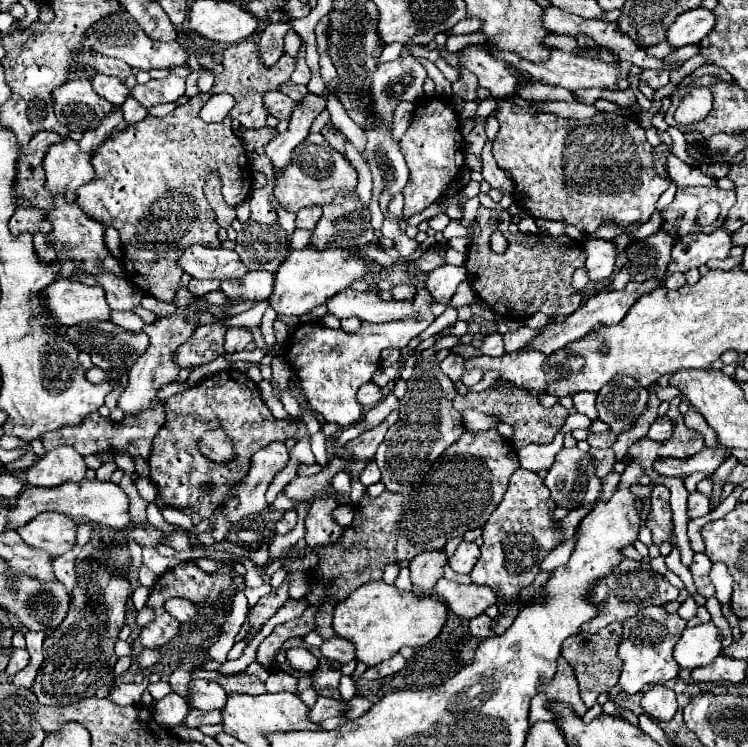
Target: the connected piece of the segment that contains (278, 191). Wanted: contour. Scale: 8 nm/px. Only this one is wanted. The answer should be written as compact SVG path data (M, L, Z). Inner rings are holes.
M317 133L309 135L295 149L295 153L291 155L291 165L287 165L287 169L283 169L283 173L277 177L273 193L287 211L297 213L299 209L311 205L323 207L331 203L335 195L351 193L351 189L355 187L357 187L357 171L351 167L349 161L343 159L341 153L337 153L331 145L327 145L321 133Z

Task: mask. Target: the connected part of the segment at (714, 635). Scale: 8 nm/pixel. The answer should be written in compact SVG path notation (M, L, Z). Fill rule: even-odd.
M709 621L695 627L687 627L675 645L675 661L681 667L695 669L709 665L721 651L719 629Z

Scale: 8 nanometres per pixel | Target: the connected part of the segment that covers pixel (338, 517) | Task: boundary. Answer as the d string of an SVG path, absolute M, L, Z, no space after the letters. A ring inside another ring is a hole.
M340 505L332 512L332 517L341 526L349 526L353 521L354 507Z

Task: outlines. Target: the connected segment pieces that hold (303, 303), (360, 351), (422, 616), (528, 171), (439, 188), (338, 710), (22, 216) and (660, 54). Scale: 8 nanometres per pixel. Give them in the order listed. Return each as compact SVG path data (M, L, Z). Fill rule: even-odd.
M289 249L287 259L275 273L275 289L267 299L279 315L305 315L313 307L323 305L327 297L333 297L341 289L347 289L353 281L367 275L369 263L359 257L349 257L345 249Z
M423 287L419 289L415 297L415 305L419 309L421 319L403 319L403 321L389 321L389 323L367 323L361 321L359 331L347 333L343 329L329 329L319 323L315 325L301 325L311 329L299 329L295 331L295 341L301 339L301 343L291 347L289 363L295 369L295 375L301 379L303 393L309 399L309 405L319 411L327 423L337 423L341 427L349 427L363 417L363 405L357 401L357 391L361 385L371 381L371 375L379 367L379 355L387 347L403 349L411 339L415 339L421 331L425 331L435 315L431 313L431 303L435 303L429 295L429 291Z
M371 581L353 591L353 597L335 605L333 629L339 637L355 643L357 659L367 667L373 667L399 653L401 647L423 647L433 641L445 627L447 605L435 595L415 595L399 591L395 585Z
M499 101L495 117L499 121L499 133L493 143L493 157L501 169L513 175L515 203L535 219L581 225L583 233L595 233L607 221L621 227L641 225L649 221L657 199L669 187L669 181L659 177L653 165L645 167L645 129L639 123L625 123L625 119L615 119L611 113L597 113L591 119L561 119L533 105L515 105L511 101Z
M425 99L417 105L415 117L411 127L401 139L403 157L411 171L411 179L403 189L405 195L405 209L403 217L409 219L415 213L421 213L431 203L435 203L445 187L457 177L459 169L465 163L465 141L459 129L459 117L449 101L443 99Z
M317 697L315 705L309 707L311 711L311 721L319 723L323 719L329 719L329 717L341 717L345 709L345 701L343 699L331 699L331 697Z
M19 207L9 219L9 229L13 235L19 233L47 233L51 231L51 223L43 221L43 211L37 207Z
M667 41L661 42L653 47L649 47L648 53L653 57L662 59L665 56L673 53L676 48L672 47Z

